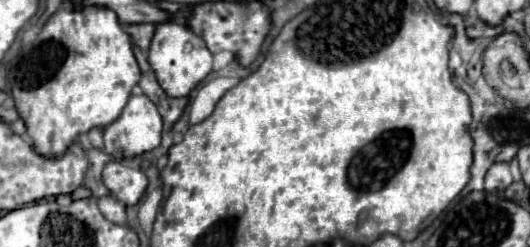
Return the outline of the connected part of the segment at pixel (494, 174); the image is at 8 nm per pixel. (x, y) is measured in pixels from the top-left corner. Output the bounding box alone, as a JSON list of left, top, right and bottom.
[484,162,512,192]

